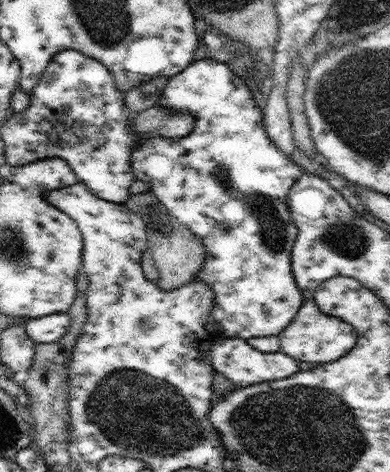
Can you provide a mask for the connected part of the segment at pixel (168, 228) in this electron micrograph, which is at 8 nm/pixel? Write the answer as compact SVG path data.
M152 191L130 195L123 204L138 214L146 224L147 251L151 253L159 273L158 287L166 291L176 290L194 282L205 262L206 250L202 240L189 227L176 219L152 194Z

